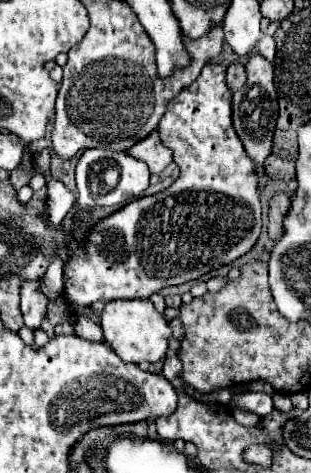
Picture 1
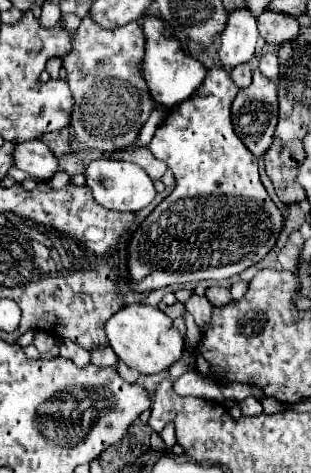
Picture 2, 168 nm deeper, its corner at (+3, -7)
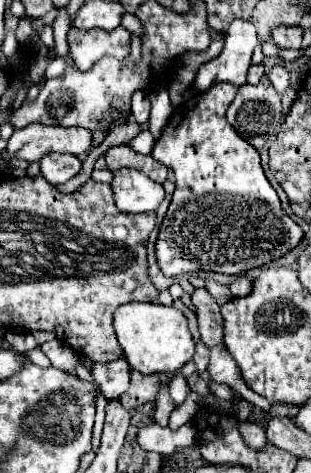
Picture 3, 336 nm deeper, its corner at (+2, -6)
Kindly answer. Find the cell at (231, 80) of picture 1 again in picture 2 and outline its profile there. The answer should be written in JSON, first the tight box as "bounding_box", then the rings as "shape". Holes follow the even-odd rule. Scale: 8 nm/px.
{"bounding_box":[231,63,253,89],"shape":[[[245,63],[245,65],[239,65],[239,67],[235,67],[235,69],[231,71],[231,79],[237,83],[239,89],[245,89],[245,87],[251,83],[251,73],[253,73],[251,65]]]}

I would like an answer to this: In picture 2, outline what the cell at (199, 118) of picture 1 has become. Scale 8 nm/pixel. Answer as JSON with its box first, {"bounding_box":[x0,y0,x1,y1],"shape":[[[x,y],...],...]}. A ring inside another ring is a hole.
{"bounding_box":[129,65,285,291],"shape":[[[215,65],[207,71],[205,81],[193,93],[193,97],[171,107],[163,123],[157,127],[149,149],[155,155],[155,159],[165,161],[173,171],[175,189],[163,203],[155,207],[155,211],[141,223],[141,227],[131,239],[129,273],[131,287],[135,291],[151,291],[173,283],[187,285],[203,279],[231,279],[233,275],[239,275],[247,267],[259,263],[275,247],[285,219],[259,179],[257,157],[251,155],[247,147],[243,147],[243,141],[233,131],[231,103],[237,91],[239,89],[229,77],[229,73],[223,67]]]}

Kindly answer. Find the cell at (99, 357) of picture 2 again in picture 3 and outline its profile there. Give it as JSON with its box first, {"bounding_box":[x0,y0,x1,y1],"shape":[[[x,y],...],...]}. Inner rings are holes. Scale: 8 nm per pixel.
{"bounding_box":[92,358,130,402],"shape":[[[118,358],[110,364],[98,362],[92,368],[92,376],[102,386],[102,394],[106,398],[106,402],[120,400],[122,394],[128,390],[130,366],[128,366],[128,362],[124,362],[124,358]]]}

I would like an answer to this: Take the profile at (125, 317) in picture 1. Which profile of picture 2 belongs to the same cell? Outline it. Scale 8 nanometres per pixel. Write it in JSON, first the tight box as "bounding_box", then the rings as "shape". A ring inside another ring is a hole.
{"bounding_box":[105,303,185,375],"shape":[[[147,303],[125,305],[105,323],[105,333],[117,357],[127,367],[137,369],[143,375],[167,371],[175,361],[181,359],[183,349],[185,349],[183,335],[173,325],[173,319],[167,317],[159,307],[151,307]]]}

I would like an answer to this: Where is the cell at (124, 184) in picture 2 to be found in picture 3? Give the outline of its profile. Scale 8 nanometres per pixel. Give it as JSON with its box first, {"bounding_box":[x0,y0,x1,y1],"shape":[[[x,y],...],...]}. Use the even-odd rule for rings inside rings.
{"bounding_box":[112,168,164,212],"shape":[[[120,168],[120,170],[114,170],[112,172],[112,196],[114,196],[114,204],[120,212],[152,212],[156,210],[162,200],[164,200],[164,188],[162,184],[156,184],[150,176],[146,176],[144,172],[140,170],[134,170],[134,168]]]}

